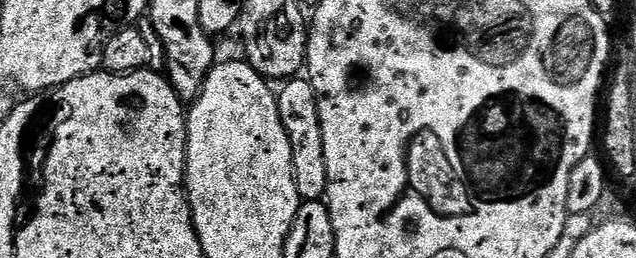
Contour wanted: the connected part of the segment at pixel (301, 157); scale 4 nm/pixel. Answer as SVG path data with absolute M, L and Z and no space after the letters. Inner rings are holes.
M295 76L285 83L281 91L277 91L278 111L280 120L284 124L284 132L288 132L288 144L292 144L292 168L298 189L298 197L302 202L320 202L325 199L328 188L328 168L324 164L324 132L320 128L320 108L318 97L312 84L305 77Z

